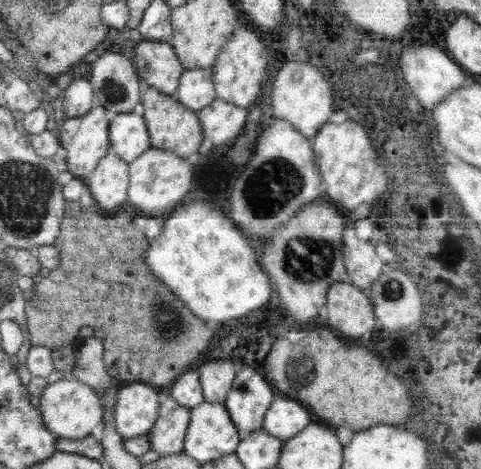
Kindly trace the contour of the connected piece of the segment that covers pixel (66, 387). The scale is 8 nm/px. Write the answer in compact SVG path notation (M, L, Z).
M59 379L47 385L40 399L39 408L43 413L45 425L55 435L68 439L82 439L99 432L104 419L104 408L99 394L91 385L77 379Z

